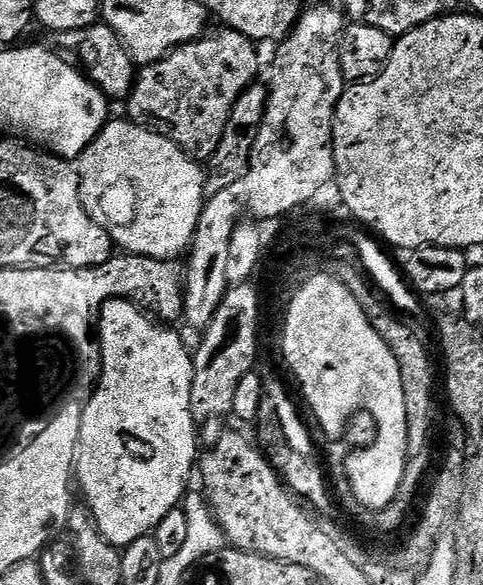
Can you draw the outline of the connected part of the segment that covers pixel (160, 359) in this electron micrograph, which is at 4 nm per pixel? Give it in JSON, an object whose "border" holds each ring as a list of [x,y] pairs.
{"border":[[[115,299],[105,301],[102,304],[102,312],[98,315],[96,322],[96,340],[102,350],[101,376],[98,378],[96,388],[86,401],[82,417],[78,421],[78,451],[76,454],[76,485],[82,488],[82,493],[86,496],[86,505],[90,508],[89,516],[92,518],[98,530],[102,532],[102,537],[108,539],[108,543],[119,547],[131,545],[136,539],[153,534],[154,528],[168,515],[168,511],[179,508],[184,494],[187,492],[186,480],[190,477],[190,472],[195,472],[196,462],[200,457],[198,449],[198,433],[196,422],[190,410],[190,396],[192,395],[192,375],[194,374],[194,358],[191,350],[186,350],[186,345],[182,342],[182,337],[178,333],[173,333],[173,328],[159,323],[153,316],[147,315],[133,301],[123,301]]]}

